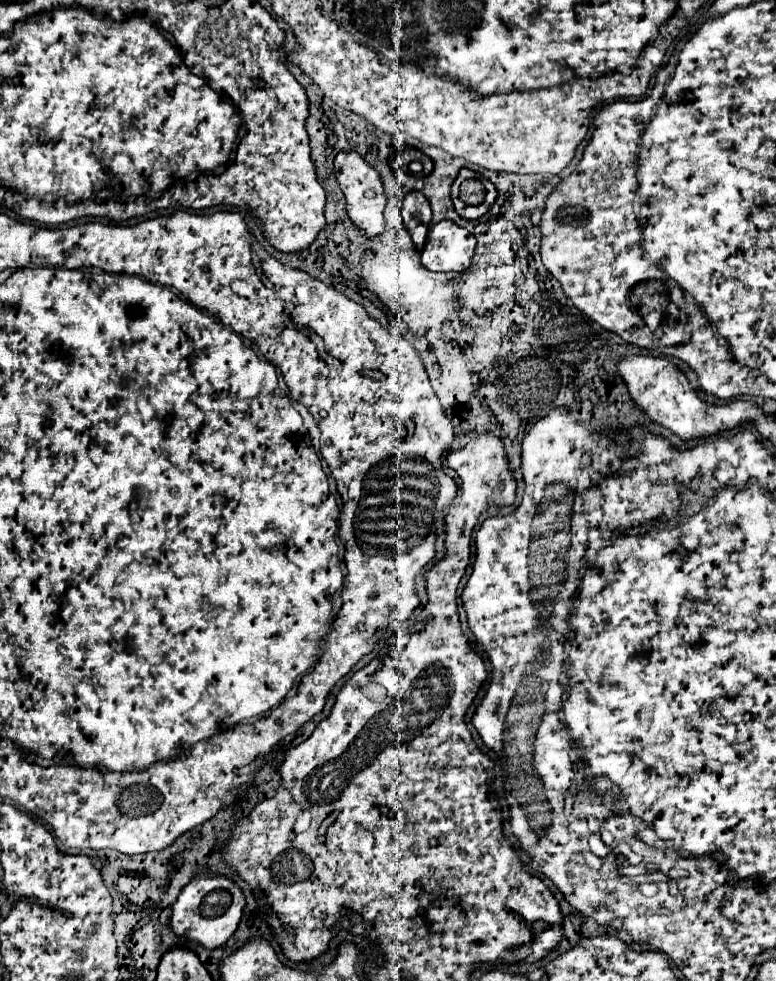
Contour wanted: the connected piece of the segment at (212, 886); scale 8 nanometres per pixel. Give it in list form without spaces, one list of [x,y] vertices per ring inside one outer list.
[[[205,870],[205,874],[195,876],[195,880],[191,880],[187,888],[183,888],[177,900],[173,902],[169,926],[175,936],[197,942],[207,950],[215,950],[223,946],[237,930],[243,906],[245,906],[245,896],[229,878]]]

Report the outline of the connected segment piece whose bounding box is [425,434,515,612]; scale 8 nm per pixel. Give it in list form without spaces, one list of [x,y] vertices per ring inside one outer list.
[[[491,434],[477,436],[465,448],[453,450],[447,456],[447,466],[457,472],[461,480],[461,494],[457,498],[457,508],[451,506],[445,516],[445,534],[447,534],[445,556],[439,562],[435,562],[435,566],[429,572],[425,572],[427,600],[429,600],[429,604],[425,606],[425,612],[431,612],[429,608],[435,608],[439,600],[457,600],[457,586],[469,564],[469,542],[471,542],[471,534],[479,516],[489,506],[503,508],[515,502],[515,478],[513,478],[513,472],[509,470],[503,442],[499,438]]]

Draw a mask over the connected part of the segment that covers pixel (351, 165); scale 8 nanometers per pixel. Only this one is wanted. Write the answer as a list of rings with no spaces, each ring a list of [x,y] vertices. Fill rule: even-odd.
[[[339,152],[335,158],[335,176],[339,182],[341,192],[345,194],[345,210],[351,222],[367,236],[367,238],[377,238],[385,232],[385,218],[383,218],[383,208],[385,208],[385,192],[379,174],[357,154],[357,152]]]

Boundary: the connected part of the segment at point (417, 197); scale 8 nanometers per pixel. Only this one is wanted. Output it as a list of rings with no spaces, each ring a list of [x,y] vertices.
[[[411,192],[405,198],[405,206],[403,206],[403,224],[409,230],[415,248],[421,250],[423,242],[427,238],[427,228],[431,224],[431,206],[427,202],[427,198],[419,192]]]

